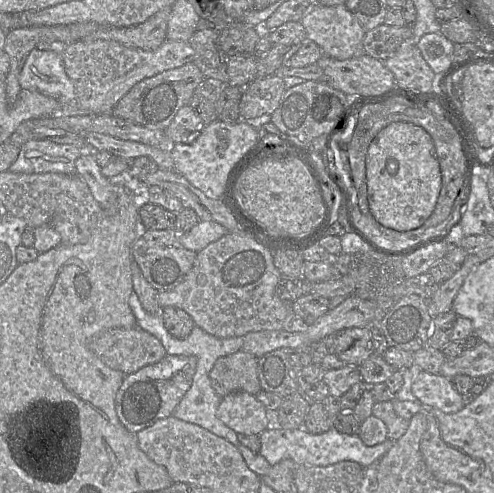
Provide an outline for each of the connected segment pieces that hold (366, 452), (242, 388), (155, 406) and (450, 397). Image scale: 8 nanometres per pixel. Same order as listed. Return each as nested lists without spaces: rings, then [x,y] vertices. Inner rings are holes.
[[[273,424],[267,430],[259,434],[261,448],[260,454],[270,465],[286,459],[309,466],[329,466],[341,461],[355,461],[366,468],[380,460],[382,456],[393,446],[395,441],[387,439],[375,446],[366,446],[359,435],[341,434],[330,428],[320,434],[311,434],[303,427],[296,429],[283,429]]]
[[[243,350],[218,358],[209,373],[213,389],[222,398],[234,392],[257,395],[261,390],[257,363],[258,358]]]
[[[166,355],[159,362],[126,375],[115,398],[115,409],[121,424],[137,434],[155,422],[169,417],[192,384],[197,366],[194,356]]]
[[[420,370],[413,381],[412,393],[425,408],[437,408],[444,413],[456,413],[465,404],[452,380],[440,374]]]

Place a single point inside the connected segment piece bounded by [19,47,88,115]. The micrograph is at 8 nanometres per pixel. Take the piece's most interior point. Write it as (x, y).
(43, 71)

